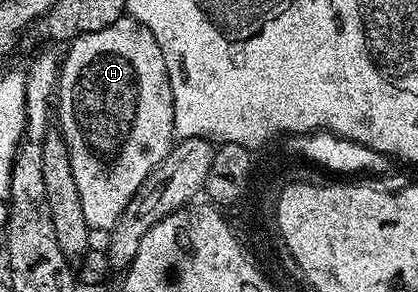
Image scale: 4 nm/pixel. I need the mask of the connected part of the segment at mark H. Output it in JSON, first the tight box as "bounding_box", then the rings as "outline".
{"bounding_box":[57,16,176,232],"outline":[[[124,16],[118,22],[109,24],[109,28],[101,28],[101,32],[89,32],[88,34],[82,34],[79,38],[71,39],[66,50],[67,55],[65,53],[62,55],[59,68],[57,122],[59,118],[60,124],[58,123],[58,125],[66,137],[67,147],[71,150],[73,180],[77,180],[77,192],[81,192],[81,209],[85,212],[85,220],[92,231],[110,232],[117,224],[121,214],[125,212],[129,200],[133,200],[137,188],[141,188],[145,176],[149,176],[149,172],[153,172],[153,168],[157,164],[161,164],[163,157],[169,153],[173,145],[173,139],[176,137],[175,125],[173,124],[173,92],[169,84],[167,65],[161,56],[161,48],[157,48],[157,40],[153,36],[153,32],[149,32],[149,28],[145,28],[130,16]]]}

